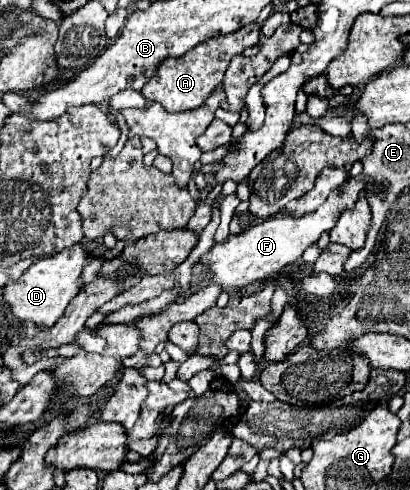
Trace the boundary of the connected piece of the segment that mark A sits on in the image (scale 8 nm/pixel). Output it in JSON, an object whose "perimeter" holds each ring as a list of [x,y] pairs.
{"perimeter":[[[254,22],[248,24],[246,28],[240,28],[238,32],[216,36],[214,40],[206,40],[206,44],[198,44],[198,48],[192,48],[190,52],[186,52],[186,56],[178,60],[166,60],[166,64],[158,68],[156,76],[152,76],[148,84],[142,88],[142,96],[148,102],[160,102],[168,112],[184,112],[198,108],[204,104],[210,92],[222,84],[230,58],[242,54],[244,48],[258,44],[258,38],[260,38],[260,28]]]}

